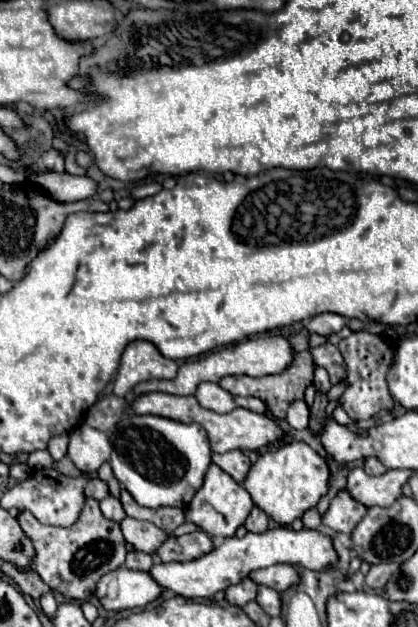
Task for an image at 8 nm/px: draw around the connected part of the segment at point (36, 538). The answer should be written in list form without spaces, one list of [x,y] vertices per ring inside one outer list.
[[[86,498],[78,520],[68,528],[40,524],[26,510],[18,516],[18,522],[36,548],[32,570],[44,580],[46,586],[62,592],[70,600],[88,600],[92,596],[92,588],[96,588],[96,580],[100,580],[104,572],[112,572],[112,568],[120,568],[124,564],[126,540],[120,532],[120,526],[102,516],[98,500],[94,498]]]

